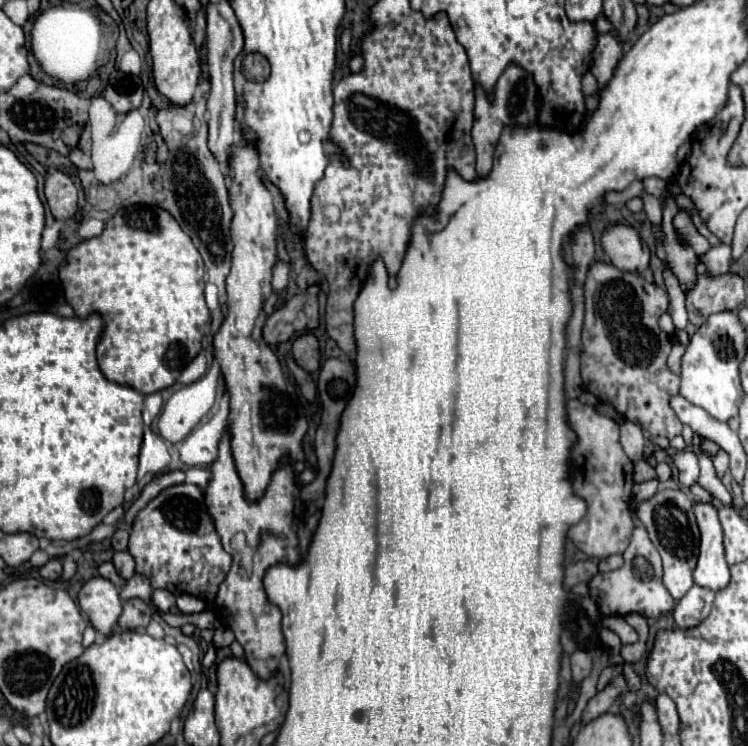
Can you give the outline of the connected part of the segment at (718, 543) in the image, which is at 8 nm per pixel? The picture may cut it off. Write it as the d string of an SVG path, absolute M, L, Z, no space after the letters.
M712 504L694 506L696 522L700 528L700 556L694 570L694 584L712 592L724 590L730 584L730 570L724 560L722 526Z

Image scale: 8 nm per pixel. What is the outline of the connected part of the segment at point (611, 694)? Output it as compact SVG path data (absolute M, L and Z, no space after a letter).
M616 676L600 694L596 694L596 696L588 702L588 706L586 706L584 712L582 712L580 722L582 722L582 724L588 724L588 722L596 720L600 714L604 714L604 712L614 704L616 696L618 696L620 692L624 692L624 690L626 690L626 680L624 680L622 676Z

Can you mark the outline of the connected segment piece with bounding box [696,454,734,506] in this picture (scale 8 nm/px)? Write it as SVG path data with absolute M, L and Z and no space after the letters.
M701 454L698 456L700 474L696 484L700 484L704 490L708 490L714 498L718 498L722 504L728 504L732 506L732 496L730 492L724 488L724 484L718 480L716 476L716 470L714 470L714 465L711 459L706 455Z

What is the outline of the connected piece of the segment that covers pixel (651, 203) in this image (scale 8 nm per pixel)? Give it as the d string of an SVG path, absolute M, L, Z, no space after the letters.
M642 192L640 198L642 198L642 202L644 202L644 212L646 212L646 216L648 216L650 222L654 224L654 234L658 234L658 224L660 224L660 218L662 218L662 206L660 206L660 202L658 202L654 196L650 196L648 192Z

